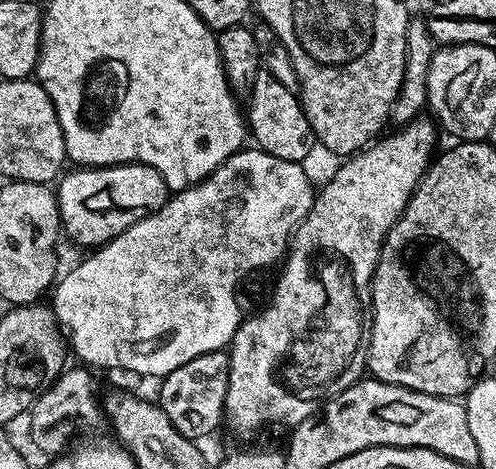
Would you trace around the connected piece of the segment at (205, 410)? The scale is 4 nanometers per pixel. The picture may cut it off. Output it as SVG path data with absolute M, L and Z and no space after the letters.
M225 350L204 353L200 357L192 357L188 365L180 365L180 369L172 369L161 380L162 388L156 396L157 402L168 413L168 421L184 433L184 437L202 441L224 423L226 410L226 394L228 393L228 369L230 357Z

